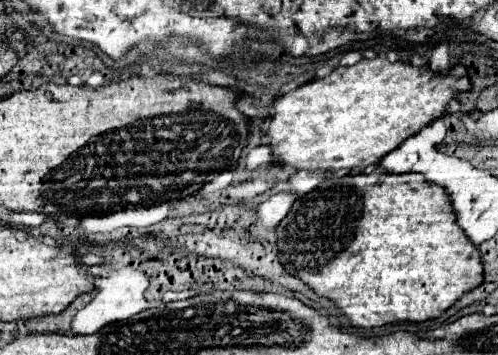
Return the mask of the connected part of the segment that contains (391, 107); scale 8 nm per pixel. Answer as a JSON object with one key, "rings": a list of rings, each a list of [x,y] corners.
{"rings":[[[387,58],[361,60],[353,66],[339,66],[327,78],[311,80],[285,96],[275,98],[275,114],[269,116],[269,126],[265,128],[265,144],[271,148],[279,166],[291,166],[295,170],[365,170],[379,164],[379,160],[395,150],[405,138],[417,134],[433,118],[445,114],[449,100],[455,92],[469,90],[469,76],[463,66],[455,66],[451,74],[439,76],[431,70],[421,72],[405,62],[389,62]]]}

